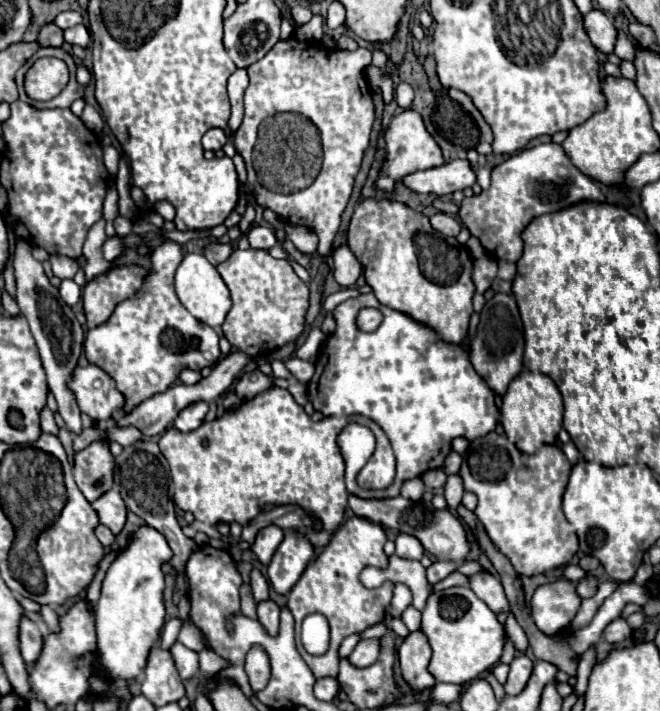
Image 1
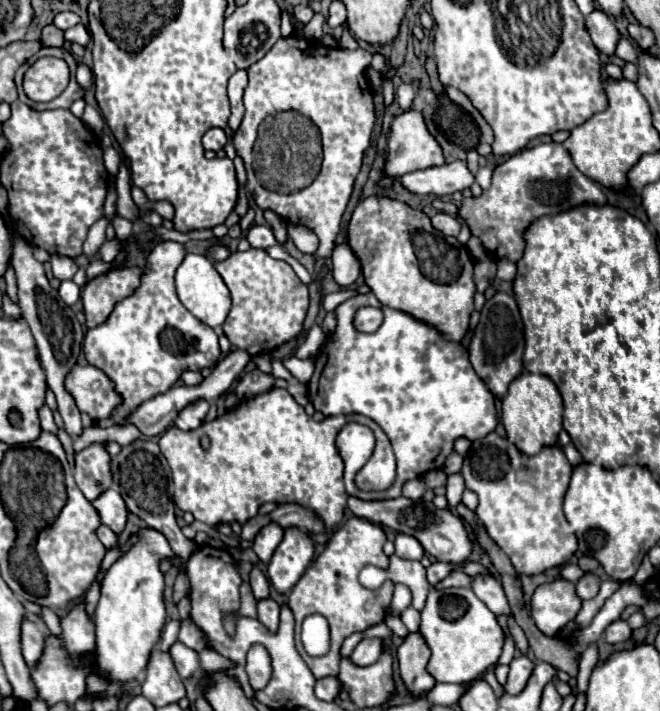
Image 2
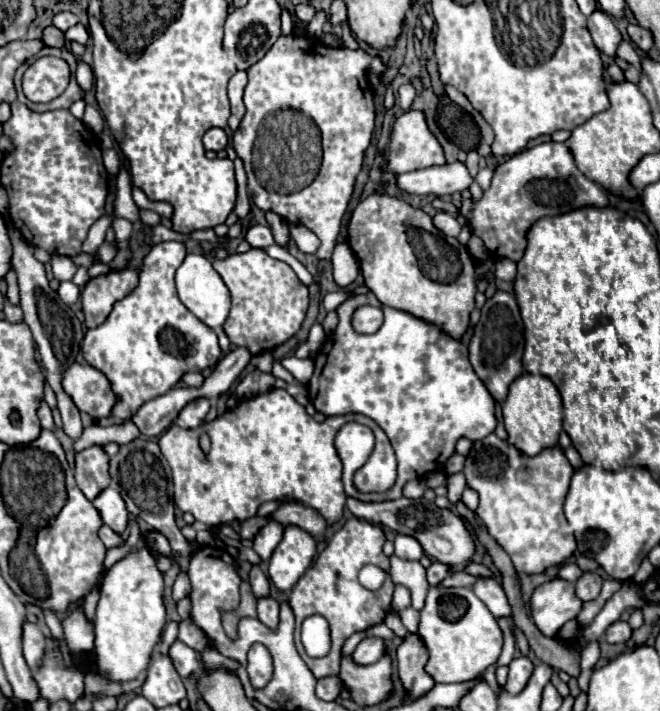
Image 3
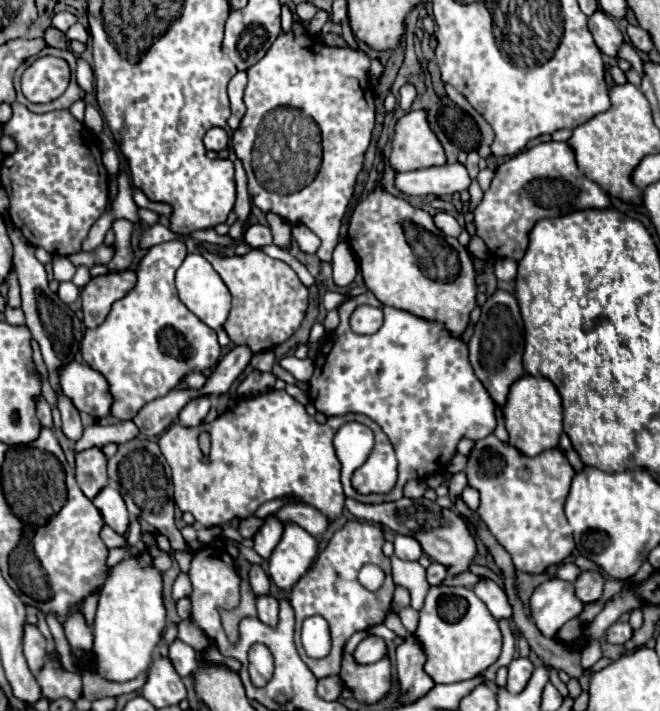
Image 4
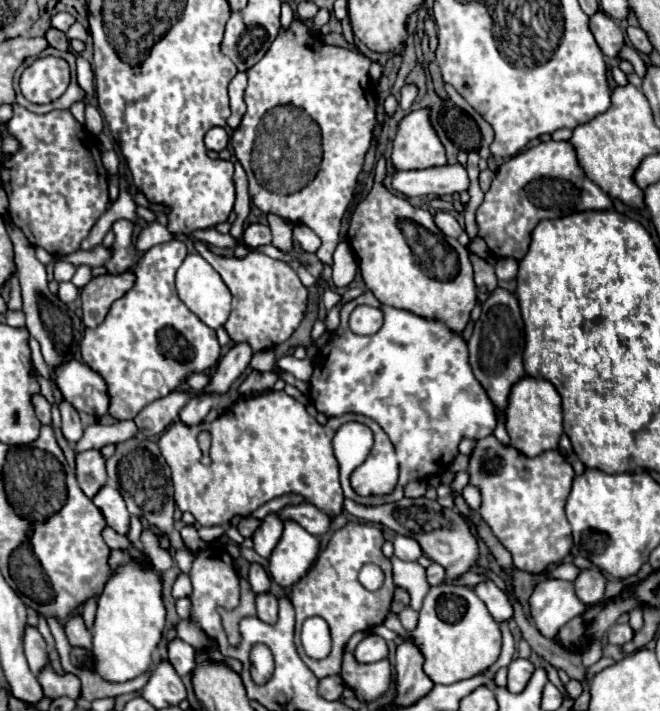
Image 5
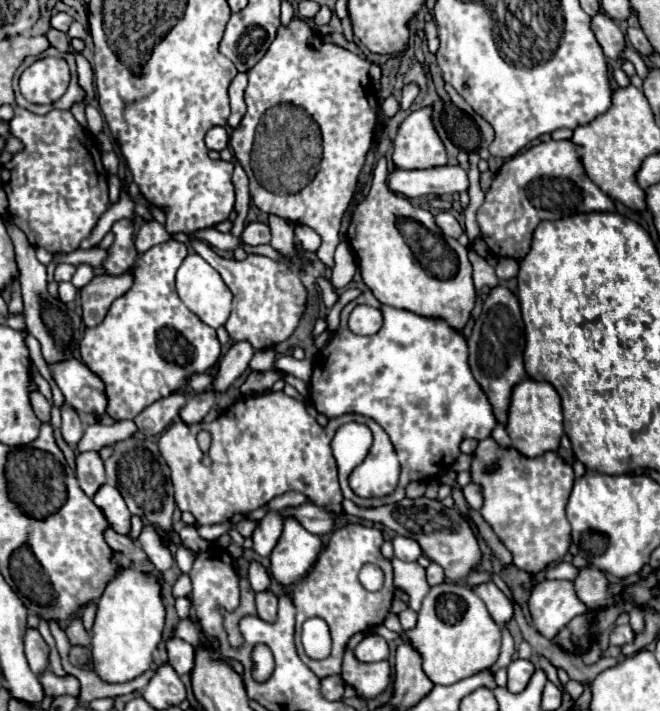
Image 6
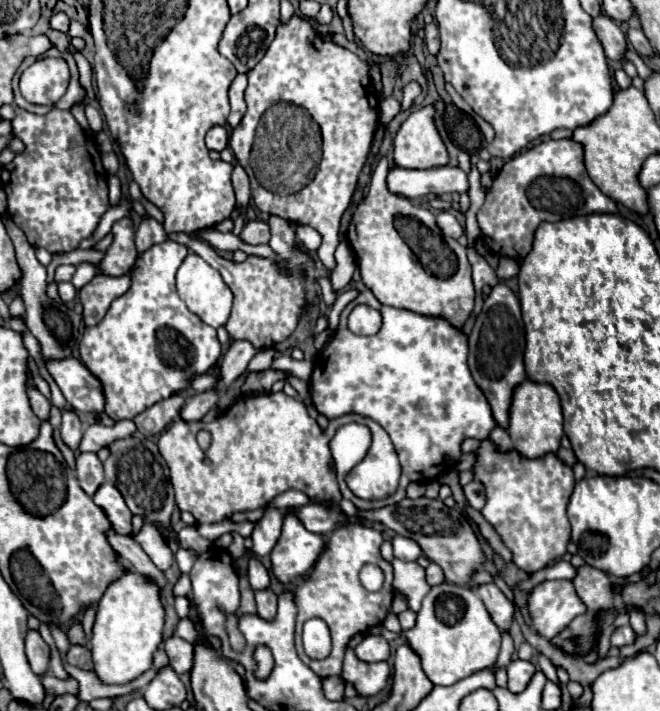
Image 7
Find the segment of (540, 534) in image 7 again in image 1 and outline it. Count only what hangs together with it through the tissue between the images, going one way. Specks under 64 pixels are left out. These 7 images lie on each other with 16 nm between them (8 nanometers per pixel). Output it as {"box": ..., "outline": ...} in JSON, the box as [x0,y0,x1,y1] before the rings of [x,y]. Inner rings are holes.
{"box":[460,432,578,576],"outline":[[[490,432],[480,440],[472,440],[468,452],[464,454],[460,476],[464,480],[464,488],[478,496],[478,508],[474,512],[484,524],[492,542],[510,558],[512,566],[522,576],[536,576],[552,568],[566,566],[578,550],[576,534],[562,512],[562,494],[568,484],[570,470],[572,464],[558,446],[542,446],[536,454],[528,456],[510,444],[506,436],[498,436],[496,432]]]}

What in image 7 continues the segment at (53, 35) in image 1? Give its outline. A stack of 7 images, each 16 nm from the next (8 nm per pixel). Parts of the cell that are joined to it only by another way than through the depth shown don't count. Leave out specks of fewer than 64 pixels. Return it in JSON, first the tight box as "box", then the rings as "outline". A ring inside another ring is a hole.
{"box":[48,30,70,52],"outline":[[[50,30],[50,32],[48,32],[48,38],[52,40],[52,44],[54,44],[54,46],[56,46],[60,52],[66,52],[66,50],[68,50],[68,46],[70,46],[68,36],[66,36],[66,34],[62,34],[62,32]]]}

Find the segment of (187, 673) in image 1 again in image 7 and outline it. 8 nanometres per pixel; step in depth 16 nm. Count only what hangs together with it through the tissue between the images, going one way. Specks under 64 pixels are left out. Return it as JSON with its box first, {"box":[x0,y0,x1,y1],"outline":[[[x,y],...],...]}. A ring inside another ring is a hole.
{"box":[164,634,194,674],"outline":[[[174,634],[168,640],[164,640],[164,650],[166,650],[166,654],[170,658],[170,666],[176,674],[190,672],[192,660],[194,660],[194,646],[190,642],[186,642]]]}

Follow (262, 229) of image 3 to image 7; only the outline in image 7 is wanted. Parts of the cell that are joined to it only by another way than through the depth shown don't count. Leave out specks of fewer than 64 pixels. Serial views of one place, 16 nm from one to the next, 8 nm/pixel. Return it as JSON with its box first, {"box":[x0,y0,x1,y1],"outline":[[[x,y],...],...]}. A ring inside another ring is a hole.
{"box":[240,220,270,244],"outline":[[[248,220],[240,232],[240,238],[248,244],[266,244],[270,240],[270,228],[262,220]]]}

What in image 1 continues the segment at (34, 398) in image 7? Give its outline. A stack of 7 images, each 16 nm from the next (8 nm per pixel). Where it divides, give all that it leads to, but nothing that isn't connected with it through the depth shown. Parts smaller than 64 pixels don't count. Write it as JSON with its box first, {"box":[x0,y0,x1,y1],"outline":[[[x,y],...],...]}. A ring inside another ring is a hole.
{"box":[40,408,58,434],"outline":[[[42,408],[40,412],[40,424],[42,424],[42,430],[44,432],[50,432],[50,434],[58,434],[58,426],[54,422],[54,414],[50,412],[50,408]]]}

